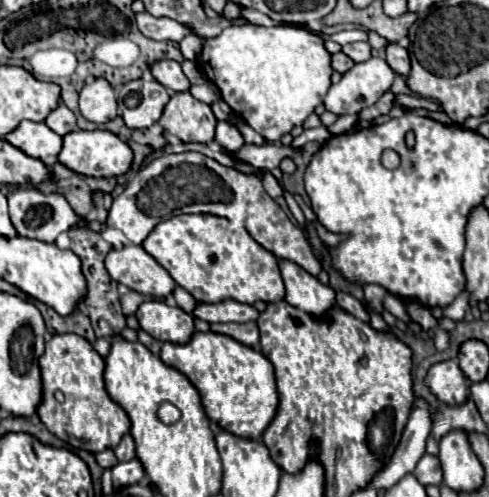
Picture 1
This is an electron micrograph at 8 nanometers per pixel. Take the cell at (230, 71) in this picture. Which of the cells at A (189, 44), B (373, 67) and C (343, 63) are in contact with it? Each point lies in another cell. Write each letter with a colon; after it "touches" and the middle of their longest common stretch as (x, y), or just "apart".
A: touches (201, 50)
B: touches (326, 94)
C: touches (331, 63)

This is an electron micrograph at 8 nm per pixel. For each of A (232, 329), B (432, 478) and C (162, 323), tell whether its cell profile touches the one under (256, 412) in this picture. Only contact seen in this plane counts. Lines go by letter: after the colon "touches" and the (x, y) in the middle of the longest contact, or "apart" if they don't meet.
A: touches (234, 339)
B: apart
C: touches (180, 343)

